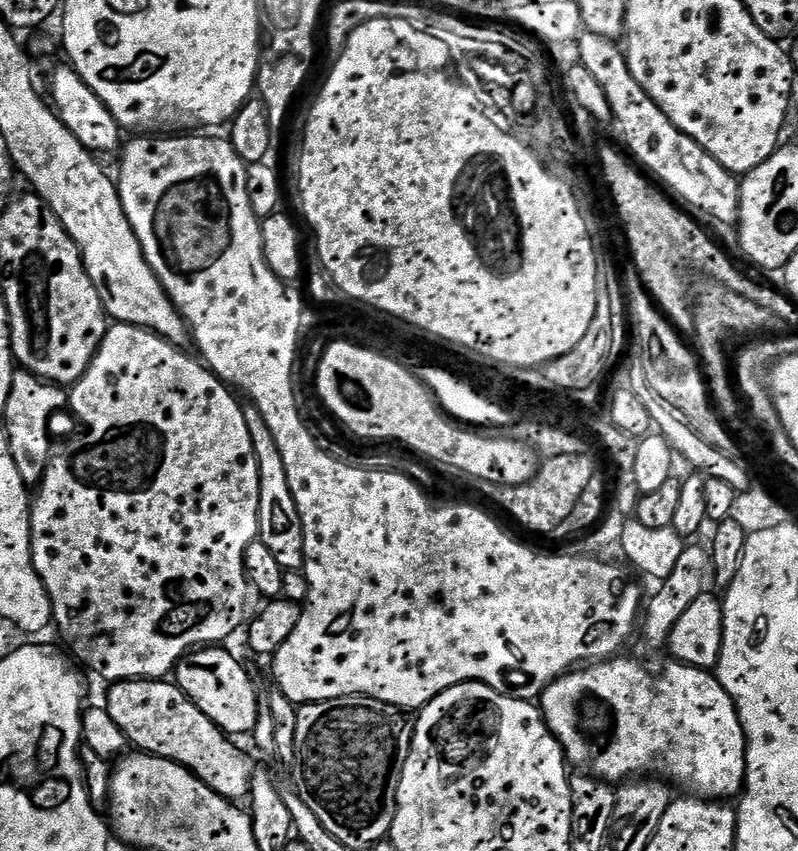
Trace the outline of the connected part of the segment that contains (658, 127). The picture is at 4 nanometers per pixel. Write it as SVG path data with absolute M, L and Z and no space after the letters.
M585 31L578 41L581 48L580 63L590 70L605 92L612 119L615 126L620 127L620 136L625 144L623 147L630 153L631 159L645 173L655 177L673 197L681 196L676 198L689 209L697 208L713 216L720 224L735 225L740 215L740 180L725 170L705 148L698 146L694 138L682 134L678 126L666 118L666 114L662 114L654 98L650 98L650 94L638 86L634 74L630 74L624 49L617 41L607 40L589 31Z

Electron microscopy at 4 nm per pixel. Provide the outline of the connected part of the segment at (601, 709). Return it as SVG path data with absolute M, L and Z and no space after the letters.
M613 658L596 662L591 666L584 666L579 670L567 672L565 676L559 676L538 701L538 707L544 713L545 722L548 723L548 729L556 735L558 742L564 747L564 758L569 765L573 769L580 768L576 770L579 770L585 776L591 776L594 780L602 780L604 783L613 786L619 785L621 782L631 781L633 778L643 777L645 774L655 774L660 778L667 777L673 785L685 784L692 791L689 793L713 802L728 802L731 801L731 796L733 798L739 797L744 792L748 743L744 737L744 727L736 709L736 703L732 701L730 694L726 694L726 690L721 686L715 675L702 668L691 668L689 664L672 662L672 665L660 677L656 677L651 676L638 661L620 659Z

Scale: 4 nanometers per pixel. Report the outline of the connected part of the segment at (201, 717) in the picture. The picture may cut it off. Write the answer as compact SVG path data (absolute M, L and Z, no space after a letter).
M121 680L113 683L104 710L137 750L180 762L206 786L227 800L240 802L251 793L254 763L237 741L221 731L170 680Z

